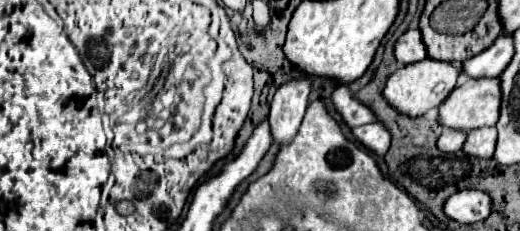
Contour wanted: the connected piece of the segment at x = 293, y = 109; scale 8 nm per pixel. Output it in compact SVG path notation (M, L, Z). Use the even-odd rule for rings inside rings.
M305 76L299 80L291 80L277 90L269 112L269 126L271 126L271 138L279 146L289 144L297 136L297 130L309 104L307 102L309 90L311 82Z

